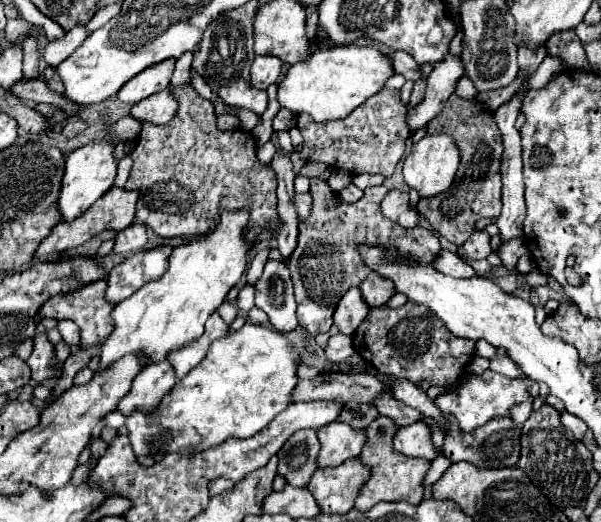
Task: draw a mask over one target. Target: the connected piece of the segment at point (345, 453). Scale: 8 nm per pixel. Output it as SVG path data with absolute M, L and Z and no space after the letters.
M334 421L318 429L320 453L318 467L338 467L346 459L356 459L364 447L364 429L352 429L346 423Z

